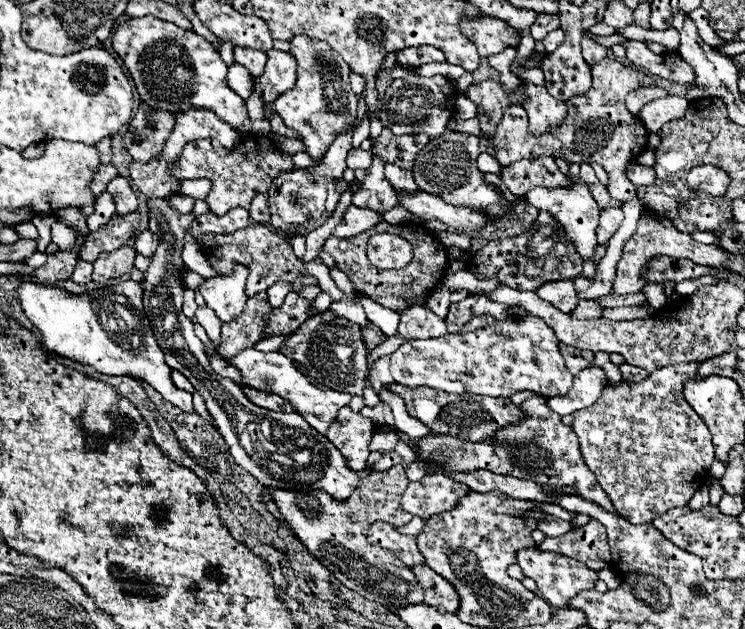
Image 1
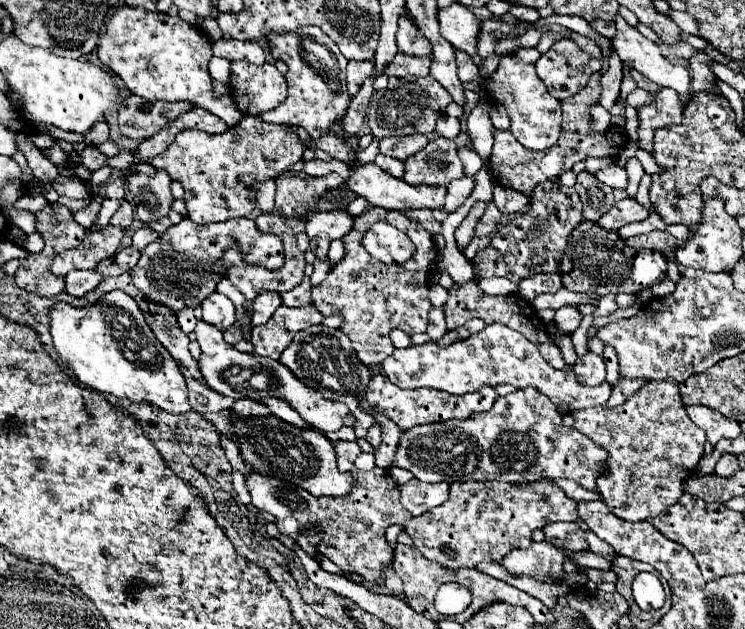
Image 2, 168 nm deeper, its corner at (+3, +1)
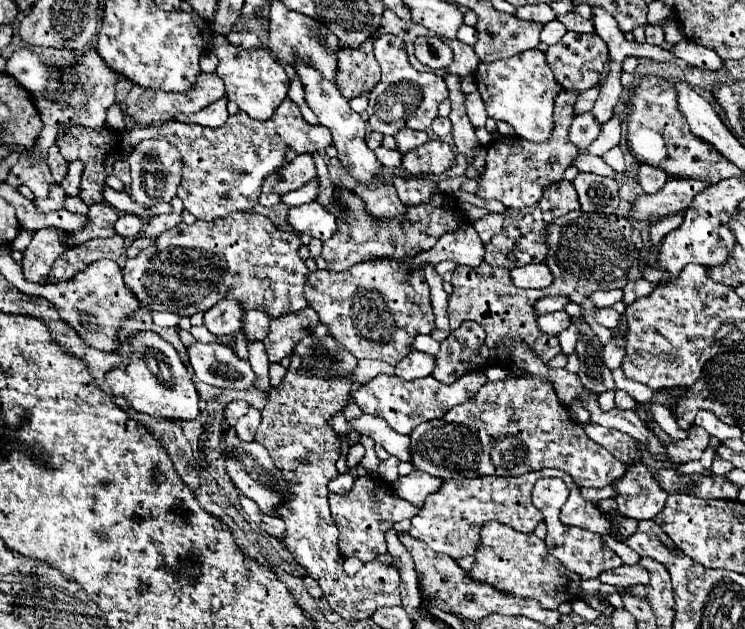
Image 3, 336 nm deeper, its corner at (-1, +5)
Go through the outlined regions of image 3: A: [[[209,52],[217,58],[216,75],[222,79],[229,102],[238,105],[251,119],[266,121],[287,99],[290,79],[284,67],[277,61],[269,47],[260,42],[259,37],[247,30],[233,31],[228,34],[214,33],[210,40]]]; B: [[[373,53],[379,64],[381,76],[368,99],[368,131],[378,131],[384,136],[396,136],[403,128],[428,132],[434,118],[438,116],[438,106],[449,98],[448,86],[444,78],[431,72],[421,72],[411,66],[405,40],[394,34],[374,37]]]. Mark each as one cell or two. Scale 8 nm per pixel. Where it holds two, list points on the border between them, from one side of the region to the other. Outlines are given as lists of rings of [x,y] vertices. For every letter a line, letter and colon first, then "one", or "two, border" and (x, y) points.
A: two, border (225, 34), (232, 44), (242, 48), (253, 48), (261, 43)
B: one

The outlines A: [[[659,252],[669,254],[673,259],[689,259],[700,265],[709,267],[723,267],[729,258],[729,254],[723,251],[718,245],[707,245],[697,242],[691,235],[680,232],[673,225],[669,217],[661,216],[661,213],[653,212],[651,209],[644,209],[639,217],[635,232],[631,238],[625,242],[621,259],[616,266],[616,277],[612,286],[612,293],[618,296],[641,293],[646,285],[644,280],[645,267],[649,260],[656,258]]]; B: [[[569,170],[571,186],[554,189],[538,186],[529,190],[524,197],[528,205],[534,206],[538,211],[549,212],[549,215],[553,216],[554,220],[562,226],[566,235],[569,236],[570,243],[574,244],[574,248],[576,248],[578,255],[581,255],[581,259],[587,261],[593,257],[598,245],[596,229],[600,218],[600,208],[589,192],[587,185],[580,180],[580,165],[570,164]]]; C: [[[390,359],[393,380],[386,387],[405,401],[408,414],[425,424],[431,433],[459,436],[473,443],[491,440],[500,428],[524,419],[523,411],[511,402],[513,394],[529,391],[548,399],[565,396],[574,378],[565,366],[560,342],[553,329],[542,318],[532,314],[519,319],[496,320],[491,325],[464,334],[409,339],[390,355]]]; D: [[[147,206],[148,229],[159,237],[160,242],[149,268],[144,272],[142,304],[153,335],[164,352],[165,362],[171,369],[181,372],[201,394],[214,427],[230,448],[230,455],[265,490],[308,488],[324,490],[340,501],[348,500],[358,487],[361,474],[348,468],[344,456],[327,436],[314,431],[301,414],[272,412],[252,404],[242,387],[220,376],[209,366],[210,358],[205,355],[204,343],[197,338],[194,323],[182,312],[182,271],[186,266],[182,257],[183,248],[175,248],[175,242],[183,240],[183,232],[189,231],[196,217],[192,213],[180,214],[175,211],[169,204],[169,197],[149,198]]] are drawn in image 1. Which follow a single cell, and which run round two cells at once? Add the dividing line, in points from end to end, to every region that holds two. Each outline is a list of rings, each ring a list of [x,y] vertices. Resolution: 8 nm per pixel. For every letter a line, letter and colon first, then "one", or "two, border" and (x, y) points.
A: one
B: one
C: two, border (393, 380), (414, 388), (427, 386), (456, 394), (475, 393), (509, 397)
D: one

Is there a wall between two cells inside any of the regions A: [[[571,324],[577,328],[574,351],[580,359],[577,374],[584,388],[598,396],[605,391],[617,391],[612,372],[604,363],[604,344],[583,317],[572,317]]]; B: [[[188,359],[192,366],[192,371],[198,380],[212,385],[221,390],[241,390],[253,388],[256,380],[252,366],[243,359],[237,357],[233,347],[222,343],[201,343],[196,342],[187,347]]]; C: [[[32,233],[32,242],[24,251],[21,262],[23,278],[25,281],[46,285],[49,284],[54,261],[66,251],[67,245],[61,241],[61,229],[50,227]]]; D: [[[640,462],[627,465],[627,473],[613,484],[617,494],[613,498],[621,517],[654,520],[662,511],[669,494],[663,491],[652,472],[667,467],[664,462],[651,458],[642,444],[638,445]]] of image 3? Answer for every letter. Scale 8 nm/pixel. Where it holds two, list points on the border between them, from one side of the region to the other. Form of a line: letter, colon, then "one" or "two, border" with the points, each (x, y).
A: one
B: one
C: one
D: one

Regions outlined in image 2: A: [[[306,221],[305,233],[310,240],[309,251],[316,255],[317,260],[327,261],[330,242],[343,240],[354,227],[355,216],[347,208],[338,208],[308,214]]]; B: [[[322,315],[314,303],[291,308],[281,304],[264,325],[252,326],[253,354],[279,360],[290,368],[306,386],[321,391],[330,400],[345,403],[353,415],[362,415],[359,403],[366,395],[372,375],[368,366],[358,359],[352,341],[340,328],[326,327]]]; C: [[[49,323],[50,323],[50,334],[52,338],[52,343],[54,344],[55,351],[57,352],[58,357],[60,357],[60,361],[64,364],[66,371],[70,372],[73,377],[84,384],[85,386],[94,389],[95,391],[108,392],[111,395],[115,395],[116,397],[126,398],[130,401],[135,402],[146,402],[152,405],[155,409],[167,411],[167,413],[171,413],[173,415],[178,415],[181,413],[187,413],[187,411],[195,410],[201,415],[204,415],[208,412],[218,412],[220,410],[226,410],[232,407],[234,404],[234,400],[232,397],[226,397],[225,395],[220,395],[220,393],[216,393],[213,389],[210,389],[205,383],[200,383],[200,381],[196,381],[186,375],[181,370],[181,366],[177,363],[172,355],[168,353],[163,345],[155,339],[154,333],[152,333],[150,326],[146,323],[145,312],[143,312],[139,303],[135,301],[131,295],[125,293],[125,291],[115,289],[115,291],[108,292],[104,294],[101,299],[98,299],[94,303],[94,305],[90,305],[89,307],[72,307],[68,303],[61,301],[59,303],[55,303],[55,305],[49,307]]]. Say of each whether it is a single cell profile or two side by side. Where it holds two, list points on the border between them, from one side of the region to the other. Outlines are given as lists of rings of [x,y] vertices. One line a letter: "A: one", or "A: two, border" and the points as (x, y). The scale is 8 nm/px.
A: one
B: two, border (321, 323), (317, 322), (302, 328), (280, 354), (279, 360)
C: two, border (186, 375), (184, 382), (188, 392), (187, 402), (191, 409)

